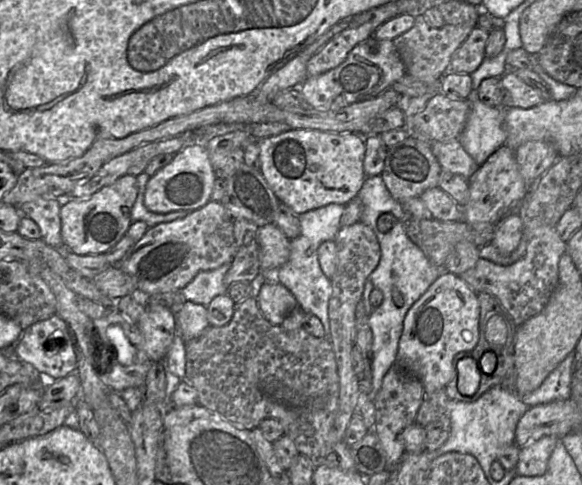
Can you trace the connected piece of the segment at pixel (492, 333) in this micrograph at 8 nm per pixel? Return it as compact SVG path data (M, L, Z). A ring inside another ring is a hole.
M485 292L477 293L477 296L480 306L478 343L473 350L458 353L453 359L453 365L456 367L457 363L464 357L472 357L478 363L478 368L481 373L481 381L474 395L464 396L458 391L455 369L455 376L445 386L445 392L450 400L473 402L495 386L500 386L509 391L515 392L516 369L514 361L514 341L517 326L514 324L510 316L501 305L500 301L495 296ZM486 351L493 351L497 356L496 368L491 374L483 373L482 368L479 365L480 358Z

